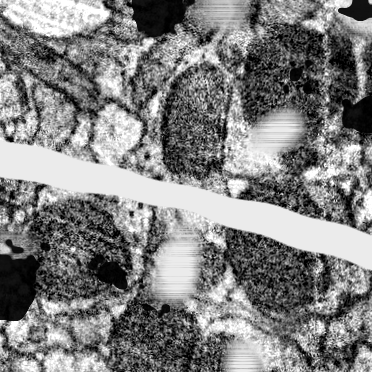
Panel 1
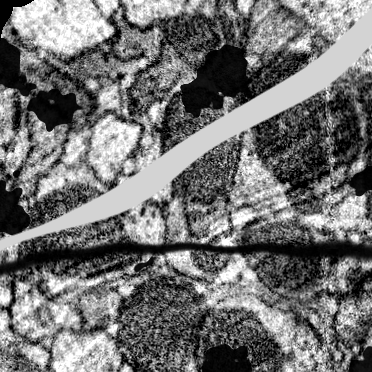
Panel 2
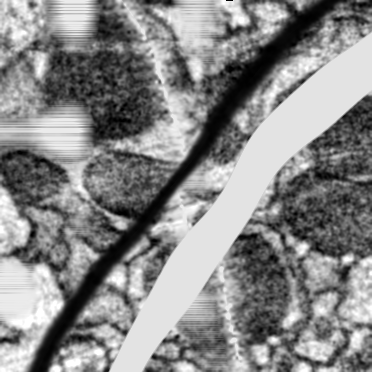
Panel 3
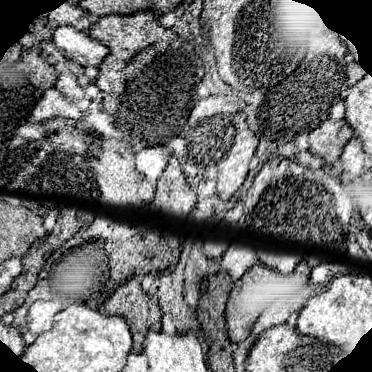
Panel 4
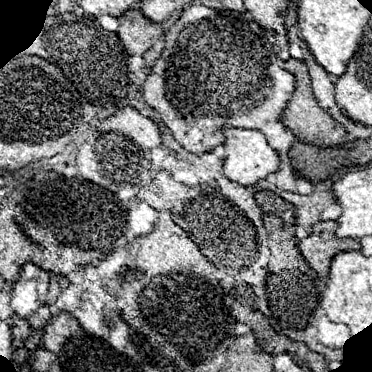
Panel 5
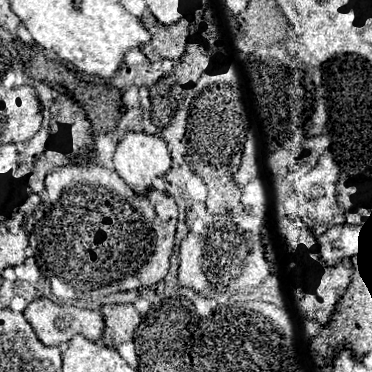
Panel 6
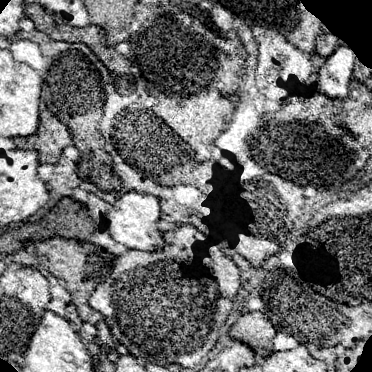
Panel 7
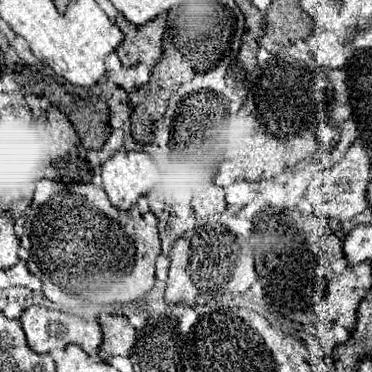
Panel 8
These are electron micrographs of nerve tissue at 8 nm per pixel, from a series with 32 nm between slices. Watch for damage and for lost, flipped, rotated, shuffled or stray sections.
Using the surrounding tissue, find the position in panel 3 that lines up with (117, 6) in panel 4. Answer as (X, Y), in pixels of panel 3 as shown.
(295, 0)

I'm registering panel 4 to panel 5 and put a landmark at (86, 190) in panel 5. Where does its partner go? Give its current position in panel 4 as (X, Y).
(183, 105)

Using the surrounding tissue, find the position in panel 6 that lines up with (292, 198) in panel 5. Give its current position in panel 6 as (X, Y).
(144, 95)

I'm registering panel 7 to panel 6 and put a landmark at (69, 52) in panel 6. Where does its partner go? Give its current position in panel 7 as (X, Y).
(2, 216)

